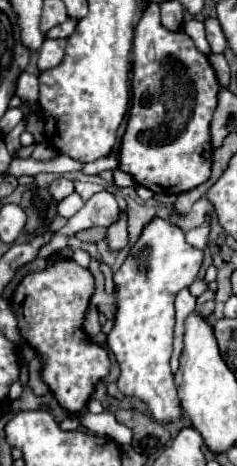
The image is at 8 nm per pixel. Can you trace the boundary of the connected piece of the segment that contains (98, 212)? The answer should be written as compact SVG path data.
M101 191L101 193L95 193L69 221L63 229L59 229L59 233L53 237L53 243L41 247L39 251L39 257L49 257L53 255L55 251L61 251L69 237L75 235L77 231L83 231L83 229L91 229L91 227L109 227L113 223L117 223L119 219L119 207L117 207L117 201L111 193L107 191Z

